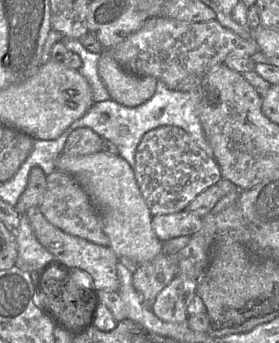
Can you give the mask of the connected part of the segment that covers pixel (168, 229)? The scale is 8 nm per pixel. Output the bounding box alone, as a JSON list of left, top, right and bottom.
[152,209,203,241]

